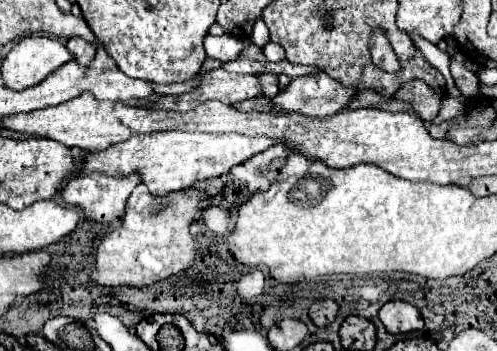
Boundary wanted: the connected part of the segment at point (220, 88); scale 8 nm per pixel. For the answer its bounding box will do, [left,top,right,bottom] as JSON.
[148,68,260,112]

